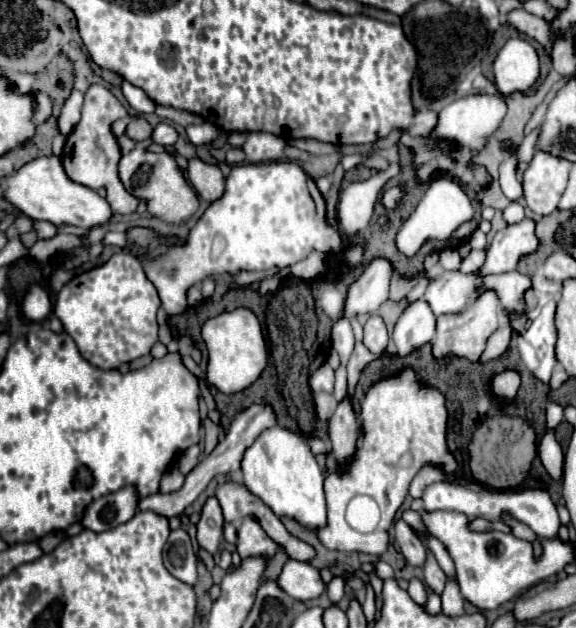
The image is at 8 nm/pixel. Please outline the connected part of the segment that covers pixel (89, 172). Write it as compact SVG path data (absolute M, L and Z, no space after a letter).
M91 86L85 92L85 104L83 104L83 116L81 122L73 128L73 132L67 136L63 154L61 154L61 162L63 168L67 172L67 176L83 186L89 186L91 190L99 190L105 188L107 190L107 202L111 204L113 212L119 214L133 214L137 210L137 206L141 204L139 198L131 196L125 188L123 182L119 180L119 172L117 172L117 164L121 158L119 152L119 144L115 134L111 132L111 124L117 118L127 116L127 110L121 106L121 102L105 88L105 86Z

